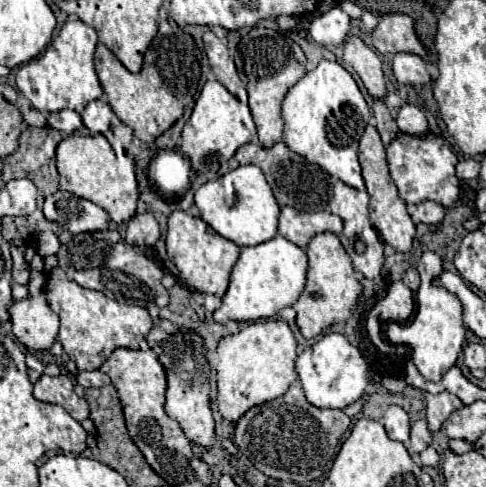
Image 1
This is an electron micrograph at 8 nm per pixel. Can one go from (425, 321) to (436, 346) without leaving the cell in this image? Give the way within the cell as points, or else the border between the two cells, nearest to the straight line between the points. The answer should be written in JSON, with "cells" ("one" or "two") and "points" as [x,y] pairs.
{"cells":"one","points":[[429,332]]}

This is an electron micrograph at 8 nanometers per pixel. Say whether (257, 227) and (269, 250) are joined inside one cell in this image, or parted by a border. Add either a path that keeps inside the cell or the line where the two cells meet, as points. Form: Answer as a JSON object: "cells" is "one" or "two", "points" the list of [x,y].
{"cells":"two","points":[[241,248],[260,245],[260,243],[264,243],[264,241],[269,241],[270,239],[272,239],[272,237],[275,237],[278,234]]}

